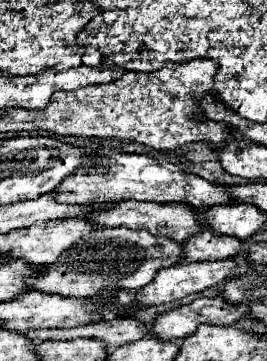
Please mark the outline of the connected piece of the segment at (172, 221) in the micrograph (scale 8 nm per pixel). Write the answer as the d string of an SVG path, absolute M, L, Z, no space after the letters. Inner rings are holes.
M122 200L122 202L116 202L116 208L110 208L108 212L92 212L92 216L84 216L84 218L96 220L96 224L104 224L104 226L112 226L112 228L126 226L132 230L148 230L154 236L164 236L164 238L176 240L178 244L200 230L198 212L186 204L158 204L158 202Z

